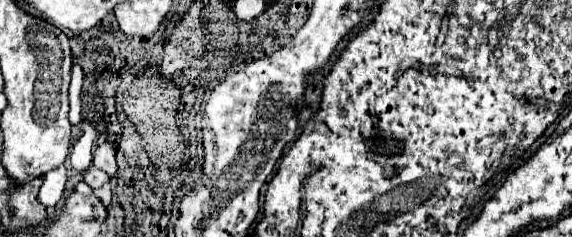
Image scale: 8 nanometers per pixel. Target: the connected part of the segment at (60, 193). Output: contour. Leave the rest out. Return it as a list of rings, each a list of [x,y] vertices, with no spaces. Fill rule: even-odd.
[[[58,166],[56,170],[50,170],[48,174],[44,174],[42,178],[42,186],[38,192],[38,200],[42,206],[50,208],[56,206],[62,198],[64,198],[64,190],[66,190],[66,180],[68,180],[68,172],[64,166]]]

